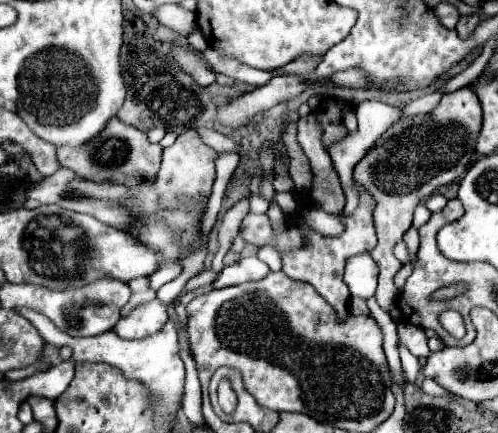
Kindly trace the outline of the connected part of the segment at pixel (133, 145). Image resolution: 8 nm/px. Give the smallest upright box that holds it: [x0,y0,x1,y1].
[56,116,160,188]

